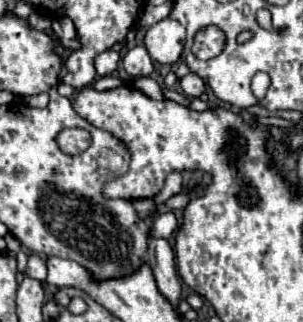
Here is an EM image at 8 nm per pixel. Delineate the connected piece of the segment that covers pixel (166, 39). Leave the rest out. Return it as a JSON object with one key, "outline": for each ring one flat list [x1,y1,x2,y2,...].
{"outline":[[161,19,153,27,149,27,145,35,145,47,153,61,157,63,177,63,185,45,185,31,181,23,175,19]]}

